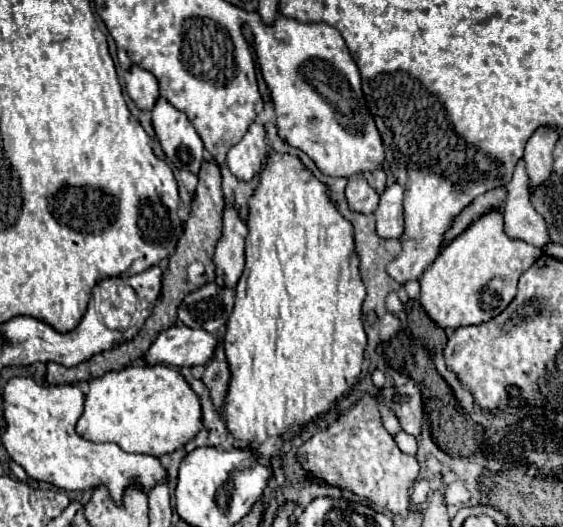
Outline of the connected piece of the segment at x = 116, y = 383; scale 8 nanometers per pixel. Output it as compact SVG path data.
M138 364L128 366L120 372L108 372L102 378L90 382L90 390L86 394L86 408L82 418L78 420L76 430L90 442L114 442L130 454L162 456L178 450L202 430L202 406L198 394L190 388L190 384L178 370L168 368L164 364Z

